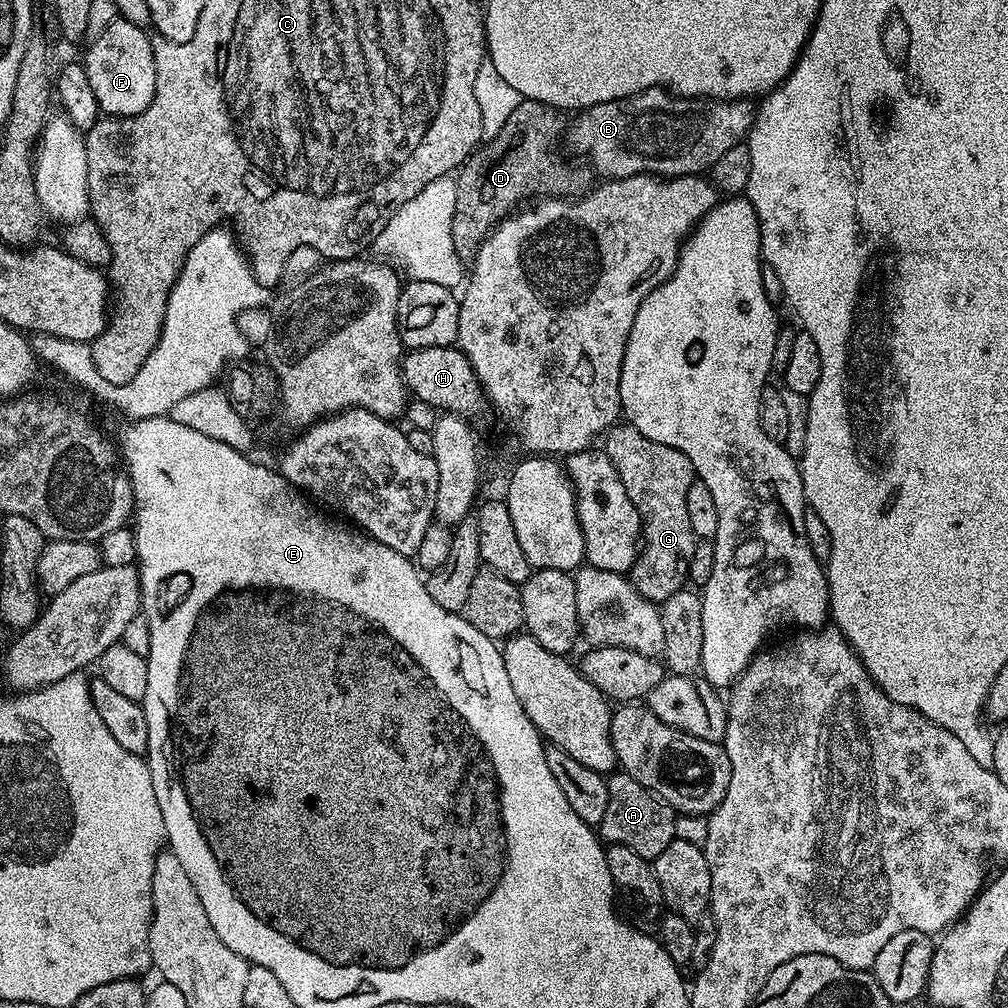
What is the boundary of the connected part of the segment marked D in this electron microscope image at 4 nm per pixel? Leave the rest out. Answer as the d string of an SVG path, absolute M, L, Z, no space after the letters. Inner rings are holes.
M521 99L520 105L506 118L506 126L494 139L476 149L455 173L456 195L454 201L454 250L458 250L458 258L471 262L476 258L476 252L489 232L504 219L511 216L514 209L521 203L523 196L536 196L535 198L572 198L585 190L591 189L594 184L594 172L587 163L563 164L556 151L566 136L565 113L561 109L543 104L537 100Z

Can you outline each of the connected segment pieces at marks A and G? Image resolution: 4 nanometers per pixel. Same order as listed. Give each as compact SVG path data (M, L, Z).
M612 774L607 777L608 781L608 805L606 806L606 818L598 825L598 835L605 845L621 844L622 846L630 846L630 850L634 850L634 854L642 854L642 858L646 858L649 862L655 861L658 854L662 854L662 850L666 850L666 846L670 846L670 842L677 839L675 832L676 819L678 813L668 803L660 797L656 792L650 791L646 786L642 786L642 782L634 782L634 778L623 774Z
M617 422L608 429L602 440L602 450L614 462L626 494L640 515L642 543L630 573L632 584L651 604L662 606L670 594L685 587L689 579L690 562L695 552L698 538L690 527L690 517L686 511L686 494L696 480L696 471L674 446L662 446L642 434L633 424Z

